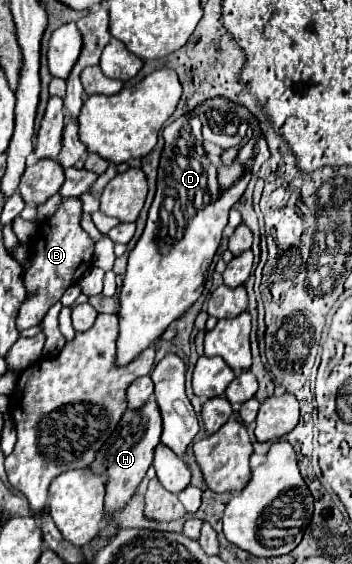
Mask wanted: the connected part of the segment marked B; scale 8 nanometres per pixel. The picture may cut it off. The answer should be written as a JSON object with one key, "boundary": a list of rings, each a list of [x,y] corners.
{"boundary":[[[64,198],[56,214],[50,216],[32,238],[32,254],[30,254],[32,266],[30,270],[24,272],[24,286],[30,292],[30,296],[26,298],[26,302],[18,312],[16,318],[18,332],[40,324],[48,308],[60,300],[64,290],[92,266],[94,242],[82,230],[80,218],[82,218],[82,202],[78,202],[76,198]]]}

